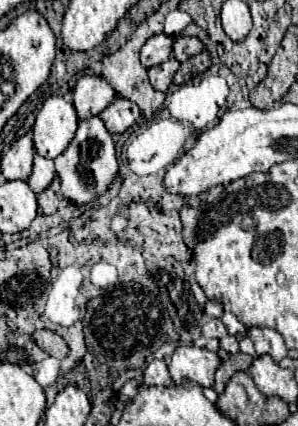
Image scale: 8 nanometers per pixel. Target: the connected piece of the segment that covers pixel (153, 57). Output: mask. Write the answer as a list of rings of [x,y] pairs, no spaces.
[[[166,34],[152,36],[140,50],[140,64],[144,68],[152,68],[156,64],[162,64],[172,54],[172,38]]]

